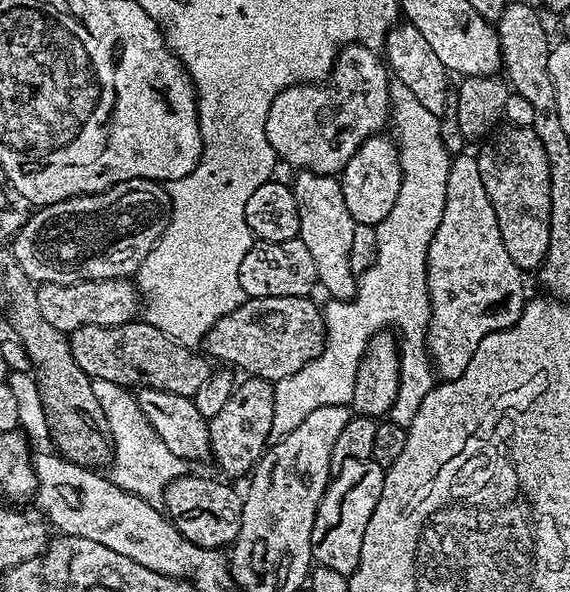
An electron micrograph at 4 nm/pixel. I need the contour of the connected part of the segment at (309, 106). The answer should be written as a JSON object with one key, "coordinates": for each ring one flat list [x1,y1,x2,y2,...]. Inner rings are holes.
{"coordinates":[[345,46,337,53,333,71,324,84,289,86,275,100,271,100,271,112,267,112,267,140,282,163,297,166,298,171,310,170,316,174,340,175,347,160,359,152,369,138,382,133,391,118,389,88,391,70,382,55,372,46]]}

